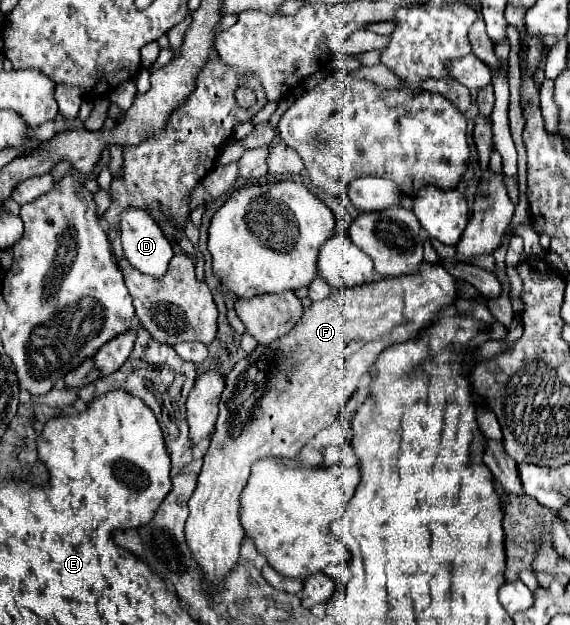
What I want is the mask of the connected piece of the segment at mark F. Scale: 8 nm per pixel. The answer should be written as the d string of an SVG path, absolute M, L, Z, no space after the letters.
M423 263L415 275L381 279L371 285L343 289L331 293L323 301L311 303L285 337L267 345L257 345L253 353L233 367L233 371L225 377L225 391L219 401L219 419L199 473L199 483L189 499L189 519L185 525L187 545L209 581L223 579L239 559L239 545L245 537L239 523L239 497L247 485L251 465L261 457L295 459L309 439L337 419L339 409L357 389L361 375L371 371L379 353L389 345L415 337L427 321L435 319L441 309L453 305L455 299L457 283L443 265Z

